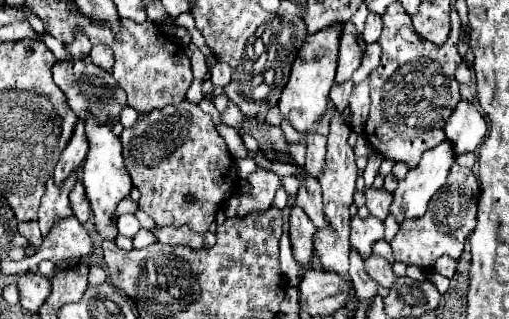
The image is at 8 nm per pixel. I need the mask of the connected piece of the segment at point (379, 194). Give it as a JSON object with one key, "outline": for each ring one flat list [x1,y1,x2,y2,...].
{"outline":[[369,187,365,191,365,197,367,197,365,205,371,211,371,215,377,217,377,219,385,219,385,215,389,213,389,205,393,201,391,193,387,193,385,189,373,189,373,187]]}

